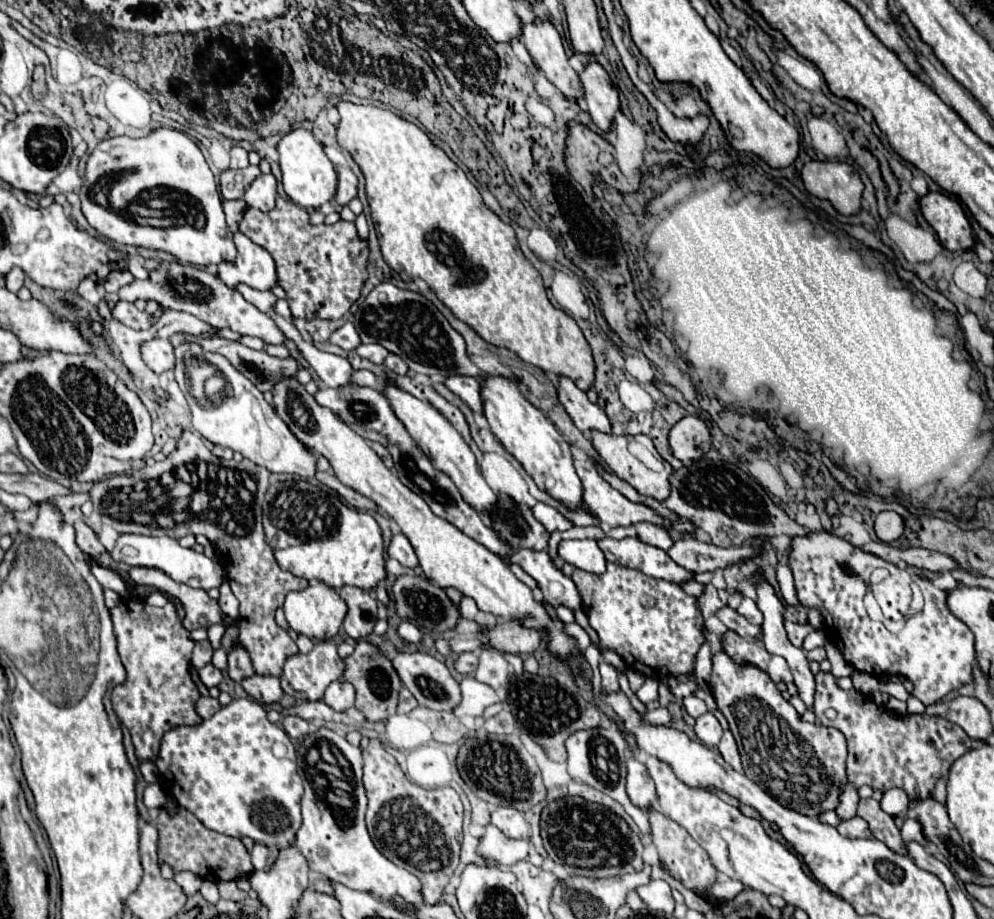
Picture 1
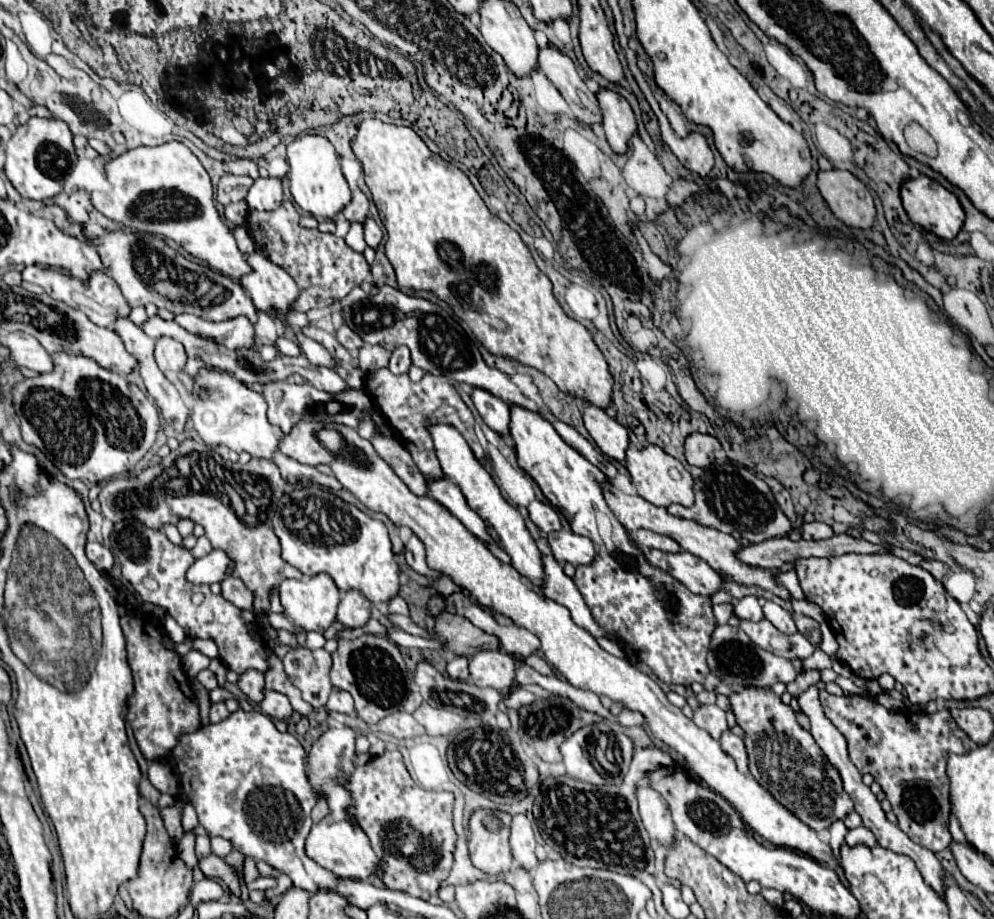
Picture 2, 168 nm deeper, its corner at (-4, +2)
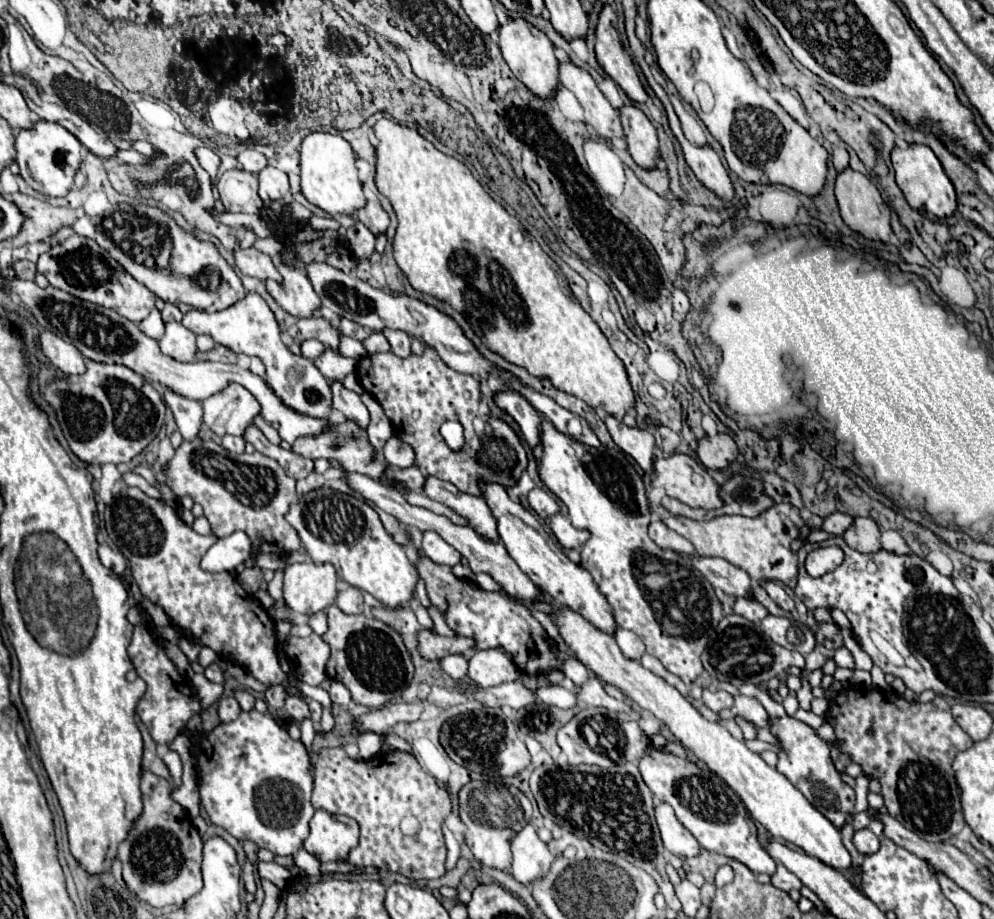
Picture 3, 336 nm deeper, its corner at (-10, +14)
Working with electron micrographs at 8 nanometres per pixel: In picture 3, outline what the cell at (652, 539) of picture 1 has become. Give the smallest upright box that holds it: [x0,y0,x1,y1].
[650,520,696,556]

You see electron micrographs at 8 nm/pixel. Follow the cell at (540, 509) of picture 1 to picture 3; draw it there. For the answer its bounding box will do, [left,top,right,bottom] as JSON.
[528,488,560,518]

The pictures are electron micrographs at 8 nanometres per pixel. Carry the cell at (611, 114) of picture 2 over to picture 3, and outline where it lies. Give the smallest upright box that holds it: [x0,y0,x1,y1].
[620,106,660,170]

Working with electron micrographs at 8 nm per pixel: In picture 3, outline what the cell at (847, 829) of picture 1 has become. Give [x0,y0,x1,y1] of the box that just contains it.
[852,828,880,856]

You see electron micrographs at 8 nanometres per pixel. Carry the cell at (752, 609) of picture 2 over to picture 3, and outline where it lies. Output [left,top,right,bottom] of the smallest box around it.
[734,598,768,622]

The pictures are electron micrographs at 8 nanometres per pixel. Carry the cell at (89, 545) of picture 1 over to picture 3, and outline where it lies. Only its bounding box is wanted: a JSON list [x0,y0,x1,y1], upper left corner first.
[98,544,126,576]

